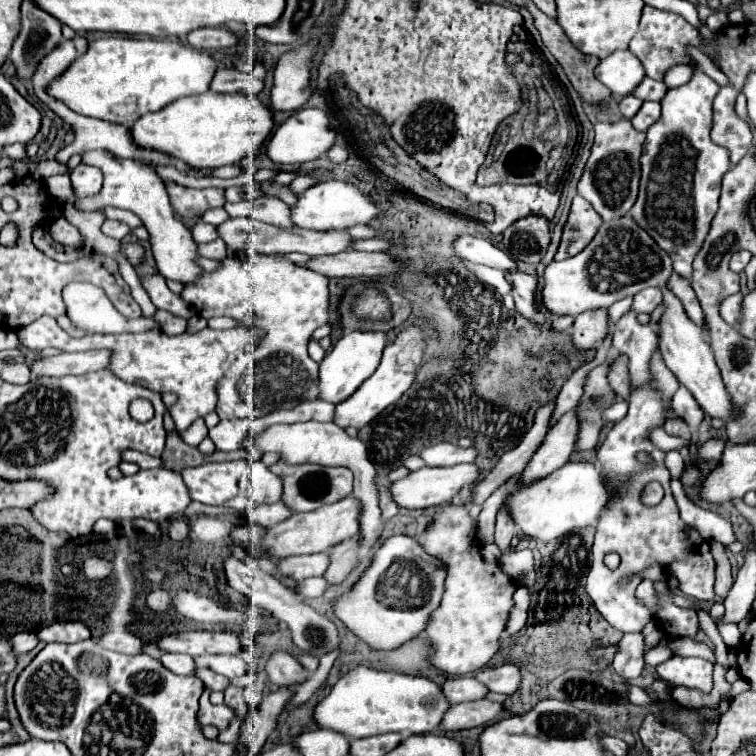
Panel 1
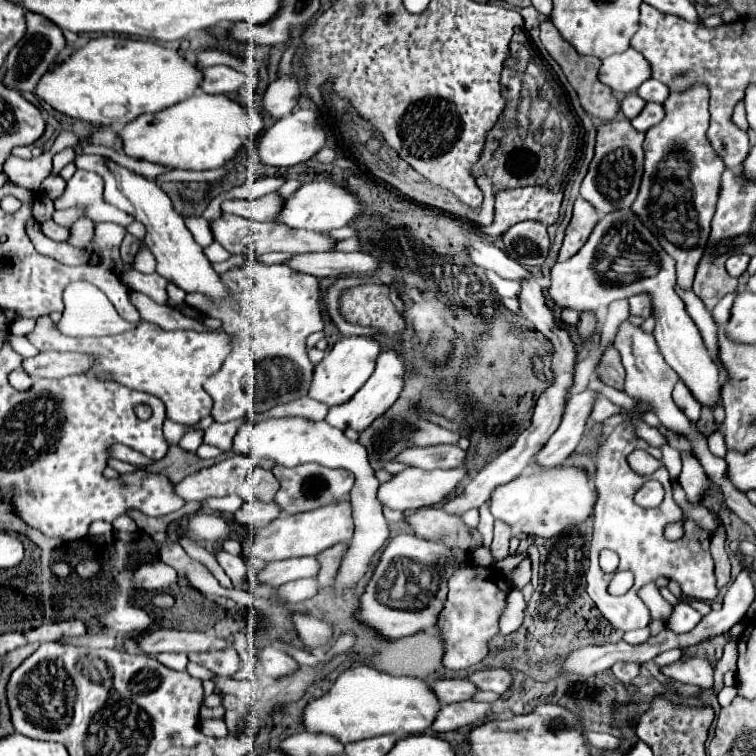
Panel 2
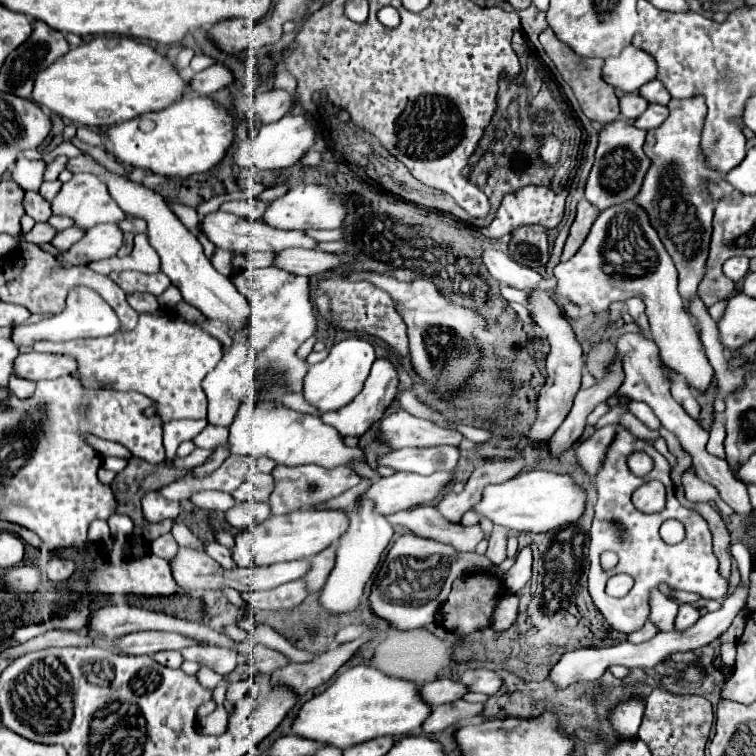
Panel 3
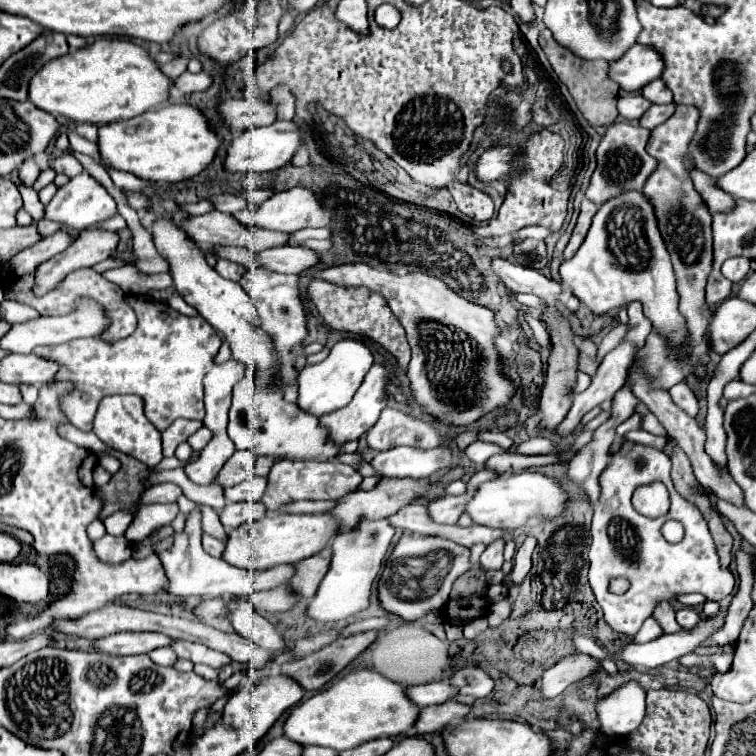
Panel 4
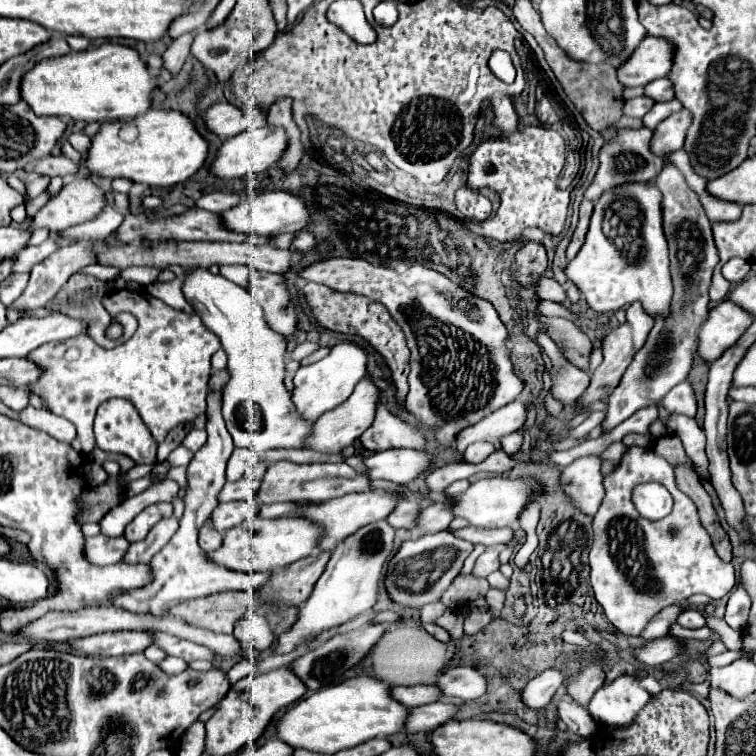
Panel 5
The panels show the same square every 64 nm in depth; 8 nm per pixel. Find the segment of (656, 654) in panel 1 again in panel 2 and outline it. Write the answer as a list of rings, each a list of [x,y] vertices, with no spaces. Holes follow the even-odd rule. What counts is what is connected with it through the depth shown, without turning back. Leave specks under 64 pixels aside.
[[[673,649],[673,650],[674,651],[671,653],[669,650],[669,651],[659,654],[653,659],[653,662],[659,666],[665,666],[681,659],[681,657],[683,656],[683,652],[679,649]]]

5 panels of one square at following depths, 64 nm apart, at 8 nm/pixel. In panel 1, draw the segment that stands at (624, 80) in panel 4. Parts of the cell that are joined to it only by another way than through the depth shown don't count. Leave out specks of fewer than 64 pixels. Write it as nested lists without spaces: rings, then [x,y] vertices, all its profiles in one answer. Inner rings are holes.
[[[616,50],[608,58],[600,60],[594,74],[616,96],[632,94],[644,78],[644,70],[630,50]]]

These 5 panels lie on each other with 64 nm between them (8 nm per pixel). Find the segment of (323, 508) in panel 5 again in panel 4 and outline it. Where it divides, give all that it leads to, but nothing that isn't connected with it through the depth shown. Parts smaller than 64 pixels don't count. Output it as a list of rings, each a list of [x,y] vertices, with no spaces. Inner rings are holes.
[[[380,478],[380,482],[368,492],[350,492],[350,494],[346,494],[342,498],[342,502],[330,514],[340,518],[342,528],[346,528],[346,526],[354,528],[364,516],[372,518],[372,520],[388,518],[388,516],[396,514],[402,506],[412,504],[416,498],[420,498],[428,492],[430,492],[430,480],[428,478],[420,478],[420,480],[414,480],[414,478]]]

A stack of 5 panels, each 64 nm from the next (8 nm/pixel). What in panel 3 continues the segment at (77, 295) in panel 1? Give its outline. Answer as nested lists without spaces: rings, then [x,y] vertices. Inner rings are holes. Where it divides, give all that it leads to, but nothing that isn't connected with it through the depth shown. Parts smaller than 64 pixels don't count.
[[[76,286],[70,290],[66,298],[66,310],[58,314],[56,318],[40,320],[32,326],[16,326],[12,330],[12,340],[18,346],[32,346],[36,340],[74,340],[74,338],[98,338],[98,336],[110,336],[116,334],[122,328],[116,312],[110,308],[110,304],[98,294],[92,292],[92,288]]]

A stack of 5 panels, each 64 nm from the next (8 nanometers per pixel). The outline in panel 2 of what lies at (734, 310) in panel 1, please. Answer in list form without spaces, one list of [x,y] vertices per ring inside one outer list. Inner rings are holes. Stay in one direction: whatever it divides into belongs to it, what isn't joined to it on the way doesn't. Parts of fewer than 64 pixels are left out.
[[[736,294],[724,296],[724,298],[716,304],[716,308],[712,310],[712,316],[714,316],[714,320],[716,320],[718,324],[728,324],[728,320],[730,320],[730,310],[732,310],[732,304],[734,304],[734,298],[736,298]]]

